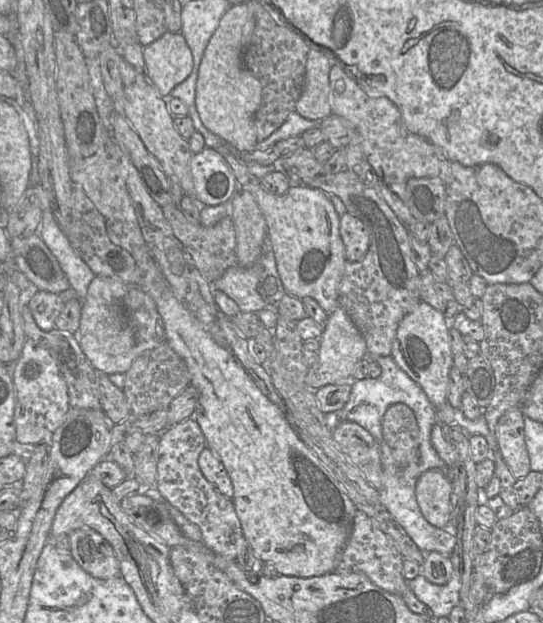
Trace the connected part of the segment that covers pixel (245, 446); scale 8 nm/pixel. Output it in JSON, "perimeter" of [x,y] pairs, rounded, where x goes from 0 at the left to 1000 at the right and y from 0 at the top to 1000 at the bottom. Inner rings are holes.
{"perimeter":[[[280,424],[267,438],[260,457],[265,469],[280,477],[287,486],[291,502],[295,504],[302,530],[306,551],[324,565],[343,583],[348,602],[350,618],[366,628],[366,640],[357,663],[350,671],[357,673],[368,684],[381,717],[385,717],[411,743],[429,778],[427,804],[435,825],[442,835],[451,867],[462,875],[468,891],[484,900],[499,904],[514,923],[541,926],[580,926],[615,918],[622,910],[622,899],[630,881],[634,880],[648,851],[650,835],[656,823],[656,814],[639,796],[628,777],[615,767],[608,756],[593,745],[586,734],[573,724],[547,700],[525,669],[525,658],[516,657],[499,645],[490,634],[483,631],[464,605],[455,599],[442,579],[433,570],[407,554],[376,528],[370,518],[328,483],[315,461],[302,446],[289,424]]]}

